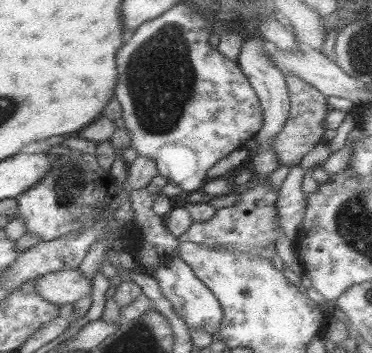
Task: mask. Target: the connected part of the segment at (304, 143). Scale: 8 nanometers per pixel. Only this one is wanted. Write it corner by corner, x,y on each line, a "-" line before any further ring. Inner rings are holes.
285,76
284,80
289,98
287,119
281,131
272,138
272,142
269,142
269,150
273,150
277,164
292,167
299,165
299,161
307,152
324,142
327,133
323,128
323,123
329,106
326,103
327,98
305,82
299,81
297,76

